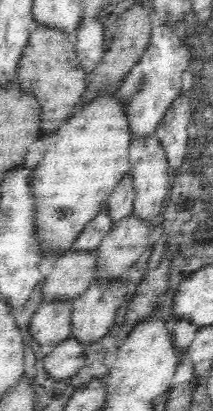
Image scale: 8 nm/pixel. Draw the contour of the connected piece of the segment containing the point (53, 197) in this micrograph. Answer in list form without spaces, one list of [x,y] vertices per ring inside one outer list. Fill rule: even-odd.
[[[106,92],[88,101],[88,105],[76,108],[71,116],[60,127],[57,127],[54,137],[46,138],[46,153],[32,170],[31,175],[35,205],[33,224],[41,258],[53,255],[51,258],[56,260],[66,253],[87,223],[101,212],[116,184],[130,169],[129,145],[131,141],[123,105],[116,98],[116,93],[106,94]]]

